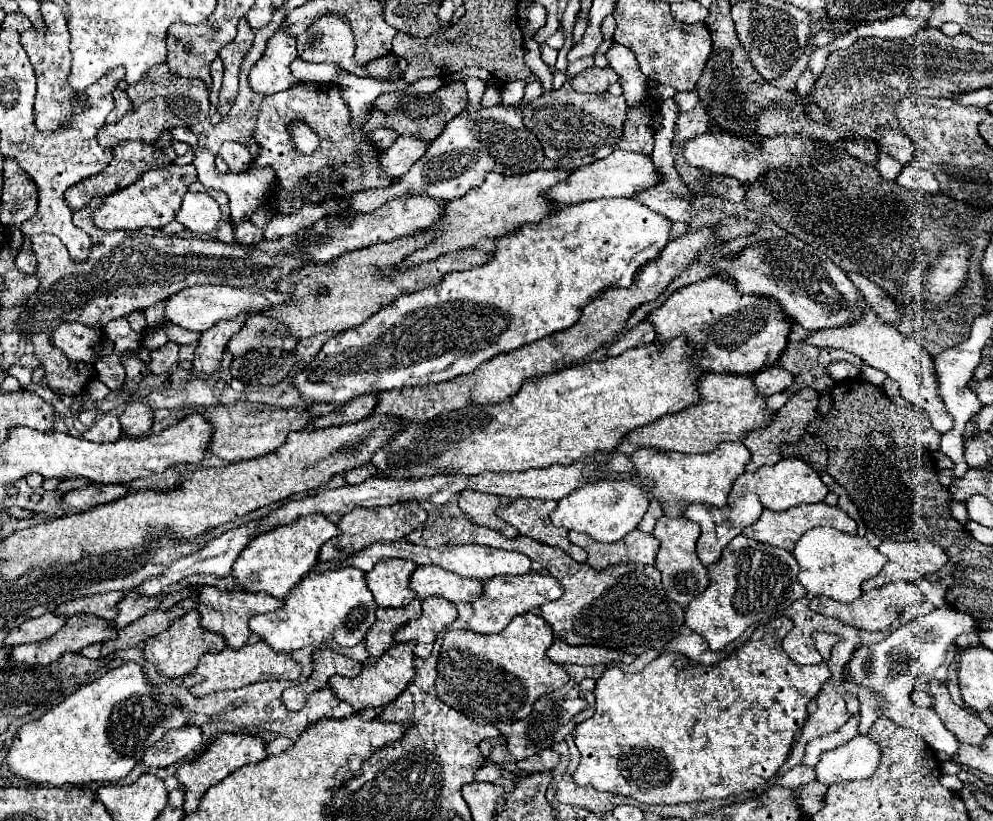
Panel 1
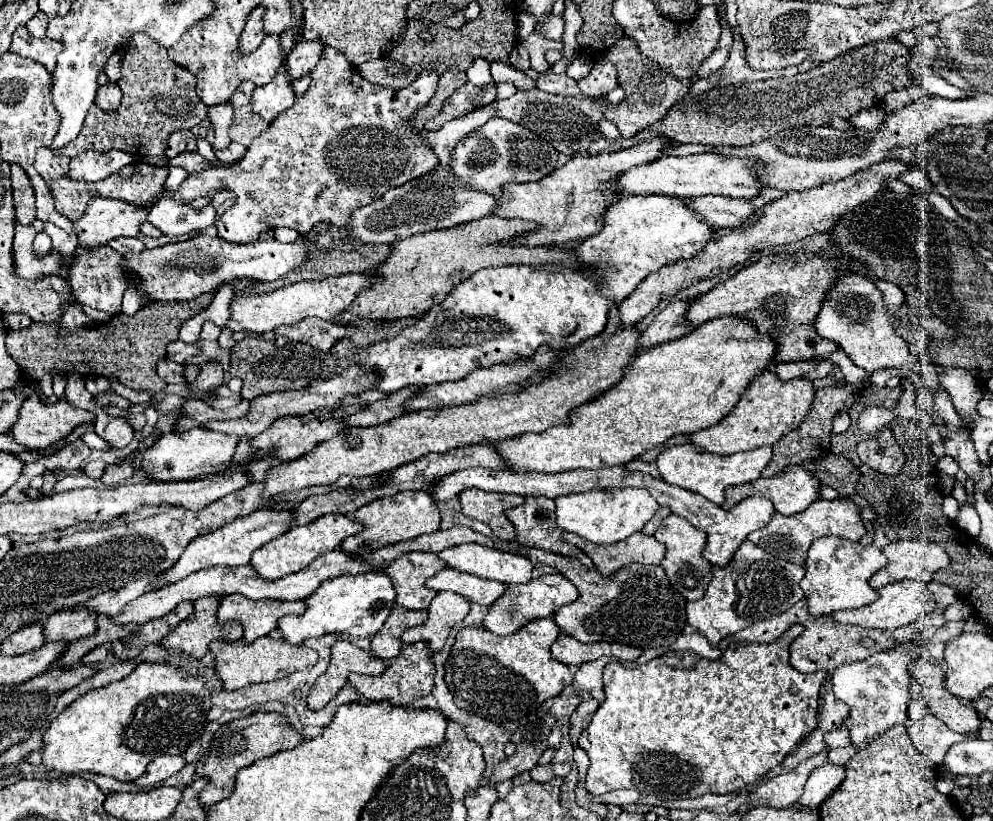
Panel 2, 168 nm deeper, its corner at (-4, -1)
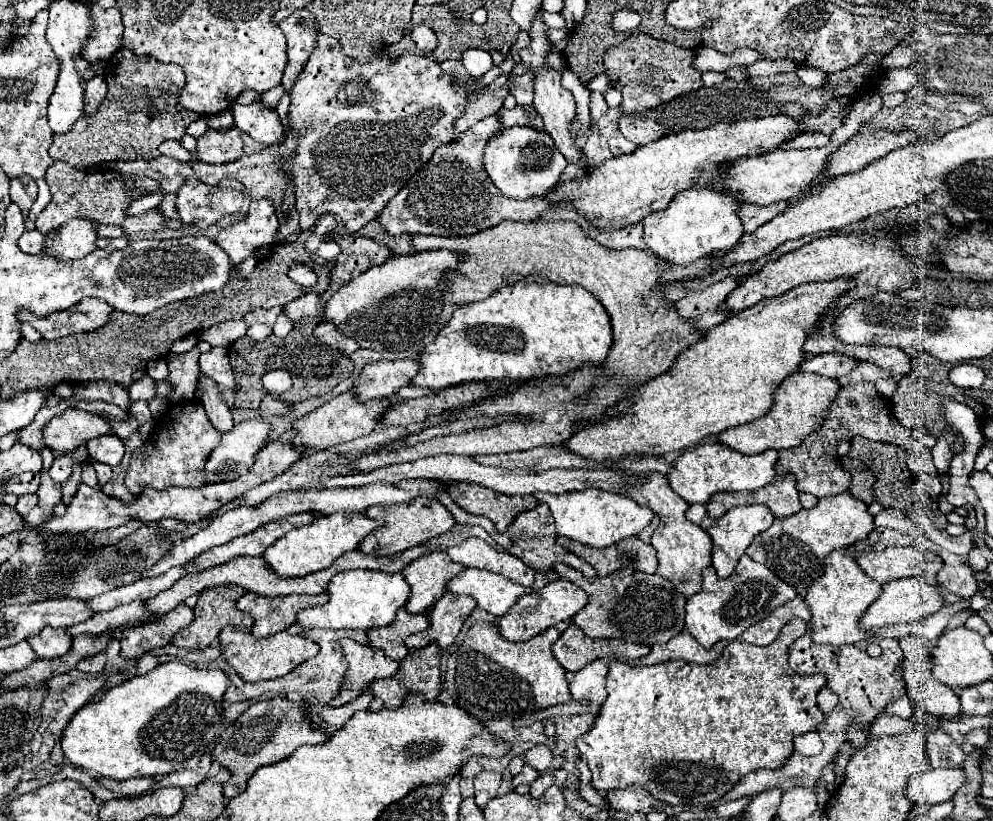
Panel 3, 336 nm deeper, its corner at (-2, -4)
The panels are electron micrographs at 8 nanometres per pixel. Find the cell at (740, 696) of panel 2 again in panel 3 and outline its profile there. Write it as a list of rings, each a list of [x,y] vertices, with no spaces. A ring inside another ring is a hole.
[[[791,619],[767,647],[733,641],[711,665],[667,661],[661,665],[631,667],[613,659],[607,675],[609,697],[601,707],[595,727],[577,739],[581,759],[589,765],[597,791],[627,785],[643,785],[669,805],[713,803],[751,771],[779,769],[793,753],[793,737],[817,731],[823,713],[817,709],[817,693],[825,675],[797,675],[787,663],[789,645],[807,631],[803,619]]]

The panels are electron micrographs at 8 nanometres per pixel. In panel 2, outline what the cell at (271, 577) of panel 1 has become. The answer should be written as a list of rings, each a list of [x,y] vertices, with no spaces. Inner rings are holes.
[[[325,514],[309,524],[303,526],[295,526],[291,528],[287,534],[275,538],[275,542],[269,542],[267,546],[261,546],[259,550],[253,552],[251,556],[251,568],[265,580],[275,582],[287,574],[299,572],[301,568],[309,566],[319,554],[327,552],[327,550],[335,550],[343,538],[359,532],[363,526],[359,526],[357,522],[353,522],[349,516],[343,514]]]

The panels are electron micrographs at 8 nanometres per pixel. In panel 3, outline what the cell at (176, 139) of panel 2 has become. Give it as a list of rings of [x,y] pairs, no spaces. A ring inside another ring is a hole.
[[[165,141],[165,143],[159,145],[159,151],[161,151],[161,155],[173,157],[177,161],[191,161],[193,159],[193,153],[189,153],[187,149],[183,149],[179,141]]]

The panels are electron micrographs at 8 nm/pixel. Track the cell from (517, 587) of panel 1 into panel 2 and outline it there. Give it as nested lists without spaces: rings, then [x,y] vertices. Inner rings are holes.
[[[547,574],[547,576],[537,578],[537,580],[529,580],[527,584],[507,584],[503,598],[495,600],[489,606],[489,612],[483,620],[483,628],[497,634],[497,636],[509,636],[531,620],[553,616],[557,608],[577,600],[579,598],[577,594],[579,594],[577,588],[561,574]]]

